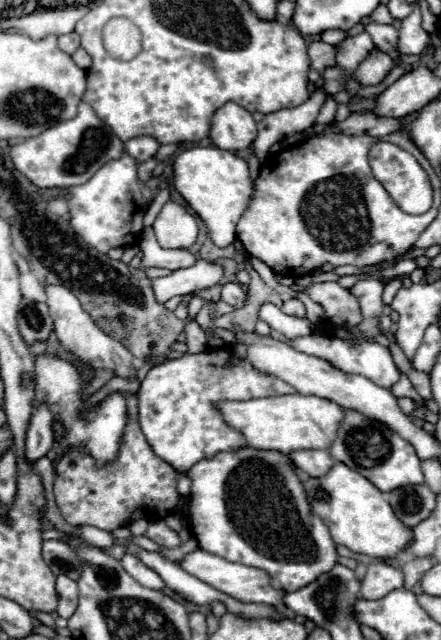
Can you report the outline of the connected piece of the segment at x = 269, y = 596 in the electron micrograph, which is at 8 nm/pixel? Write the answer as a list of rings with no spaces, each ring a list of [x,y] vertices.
[[[196,548],[196,550],[190,552],[190,554],[186,554],[184,560],[180,560],[178,564],[180,564],[180,568],[184,568],[188,574],[196,576],[198,580],[210,584],[212,588],[216,588],[216,590],[220,590],[220,592],[224,592],[224,594],[228,594],[228,596],[240,600],[240,602],[260,602],[260,604],[270,604],[270,606],[274,606],[274,608],[280,608],[280,612],[286,610],[286,606],[284,606],[282,600],[280,600],[280,596],[284,596],[284,592],[272,588],[270,582],[268,582],[266,572],[262,572],[262,570],[258,570],[258,568],[250,568],[250,566],[244,566],[244,564],[228,562],[228,560],[224,560],[224,558],[220,558],[220,556],[214,556],[214,554],[210,554],[210,552],[204,552],[204,550],[200,550],[200,548]]]

